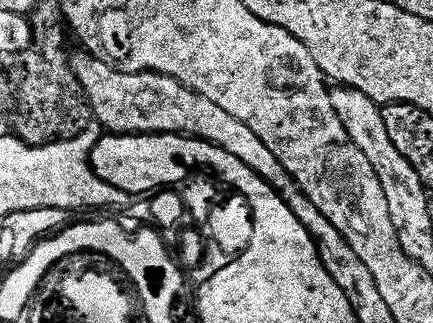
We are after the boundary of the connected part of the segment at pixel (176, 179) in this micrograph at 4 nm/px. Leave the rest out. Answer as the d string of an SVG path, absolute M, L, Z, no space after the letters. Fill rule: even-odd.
M105 133L92 150L91 164L94 172L102 176L104 186L121 194L154 194L163 188L176 188L180 184L180 174L188 172L214 174L223 181L225 187L236 182L234 190L244 182L240 174L248 174L244 170L242 160L238 156L230 156L226 148L218 148L213 142L201 138L189 138L182 134L109 134ZM156 158L168 158L168 166L164 166L164 186L160 178L156 178ZM172 158L176 158L176 166L172 166Z

